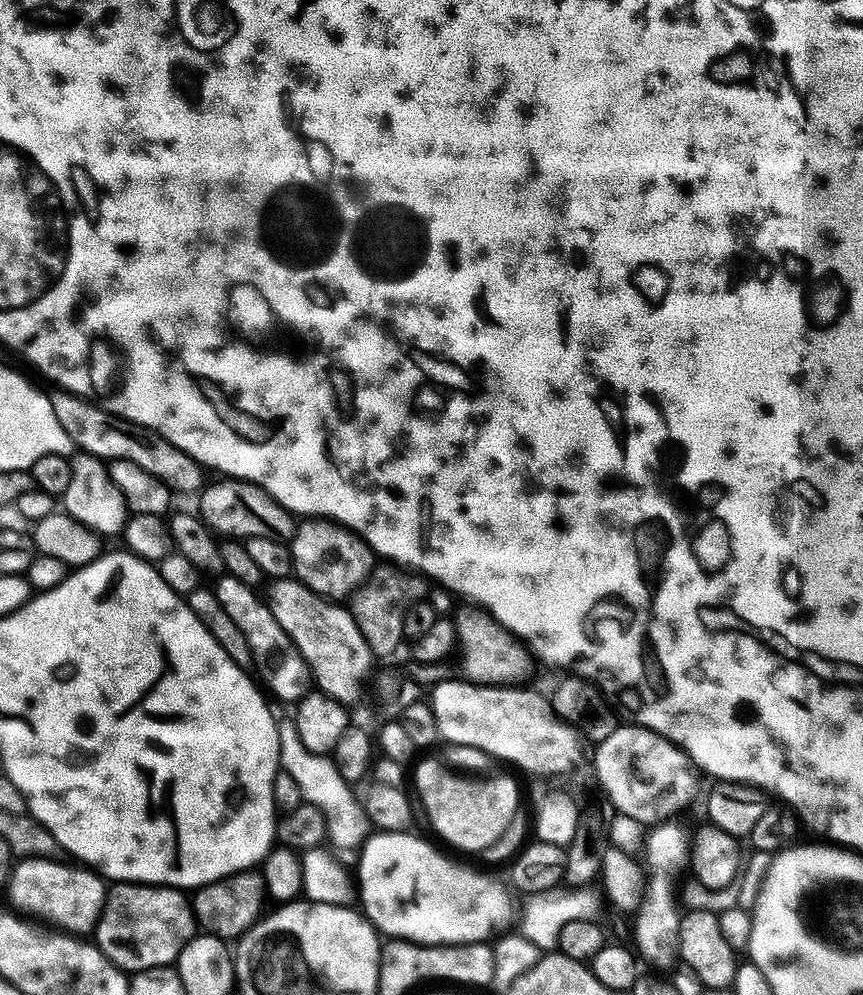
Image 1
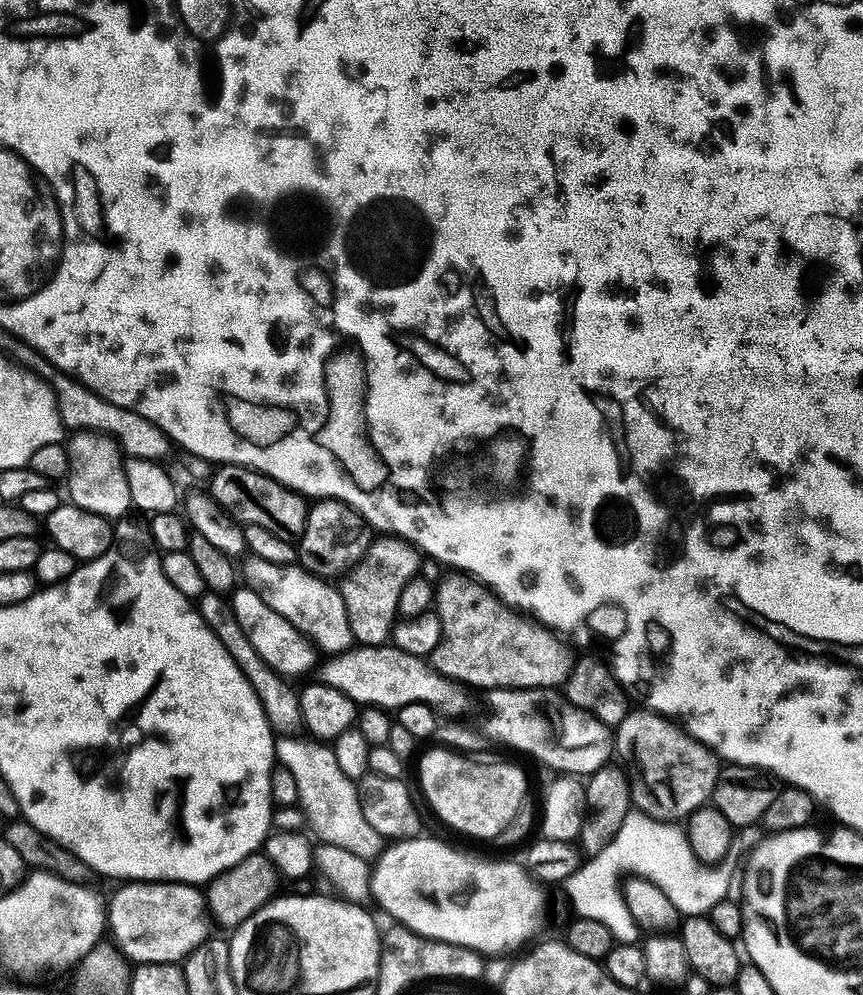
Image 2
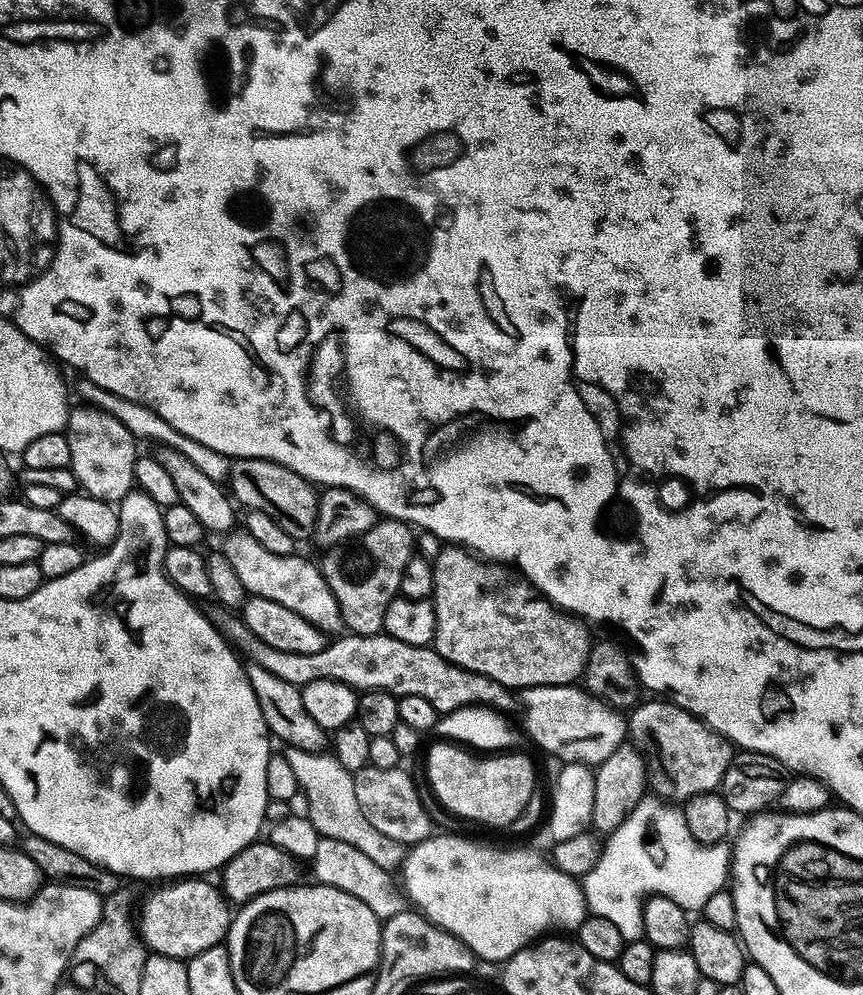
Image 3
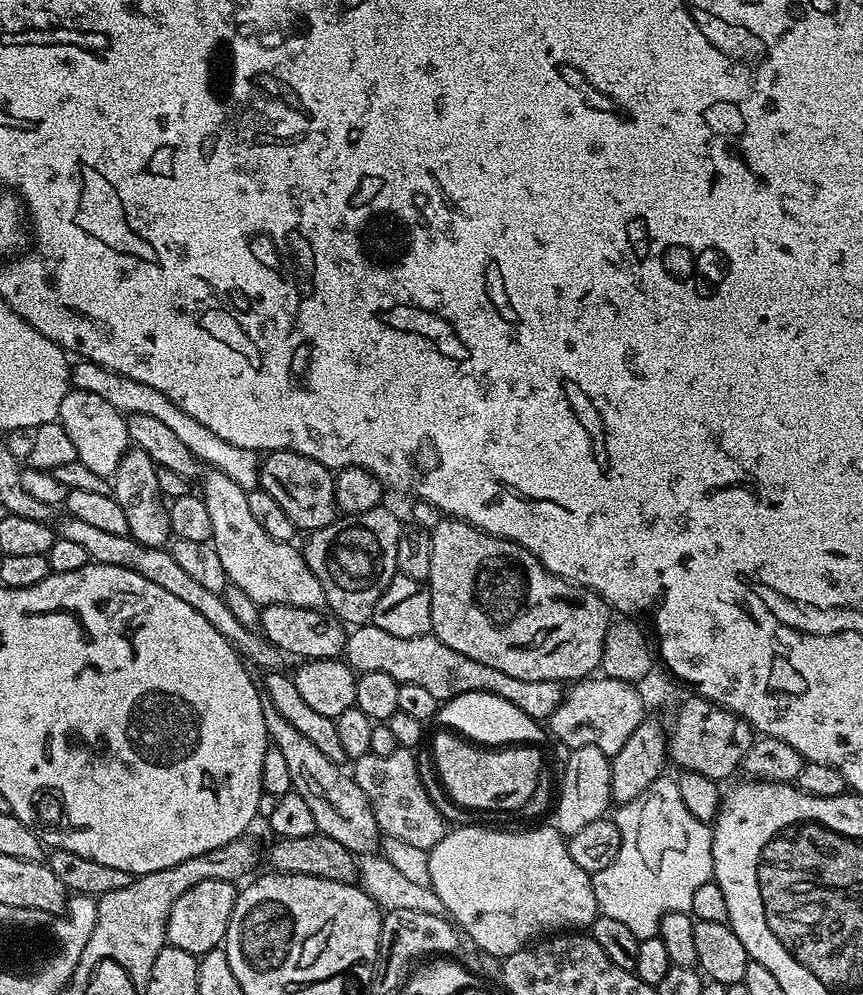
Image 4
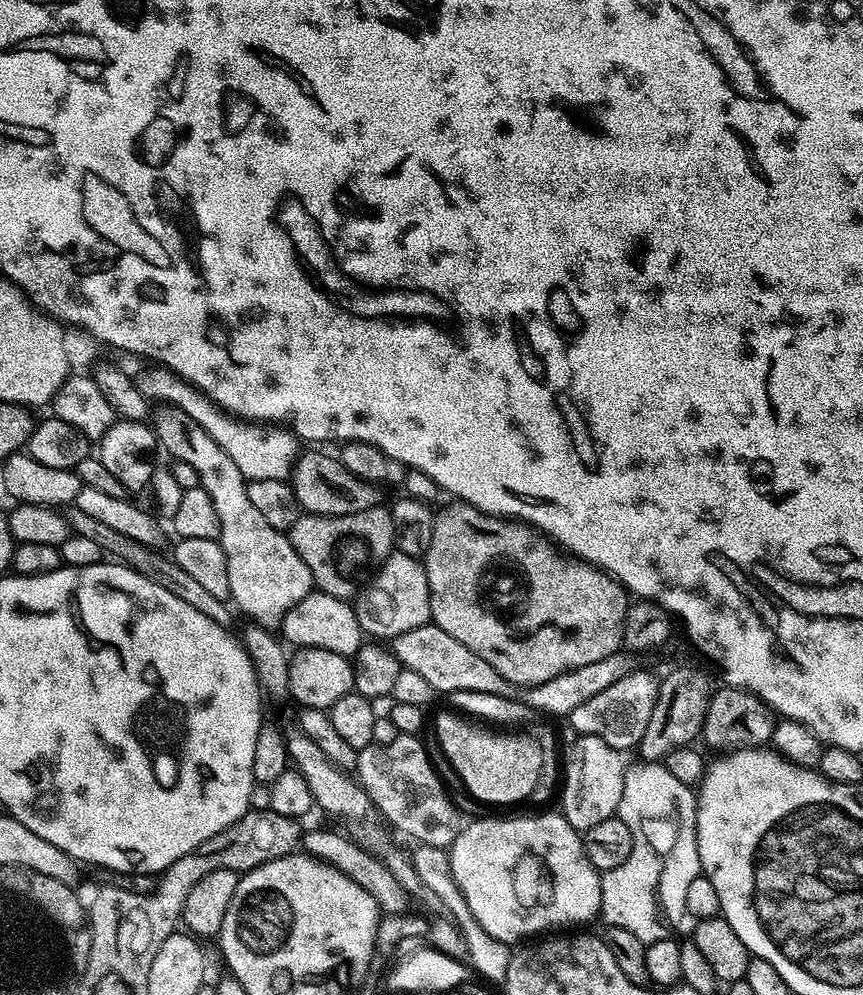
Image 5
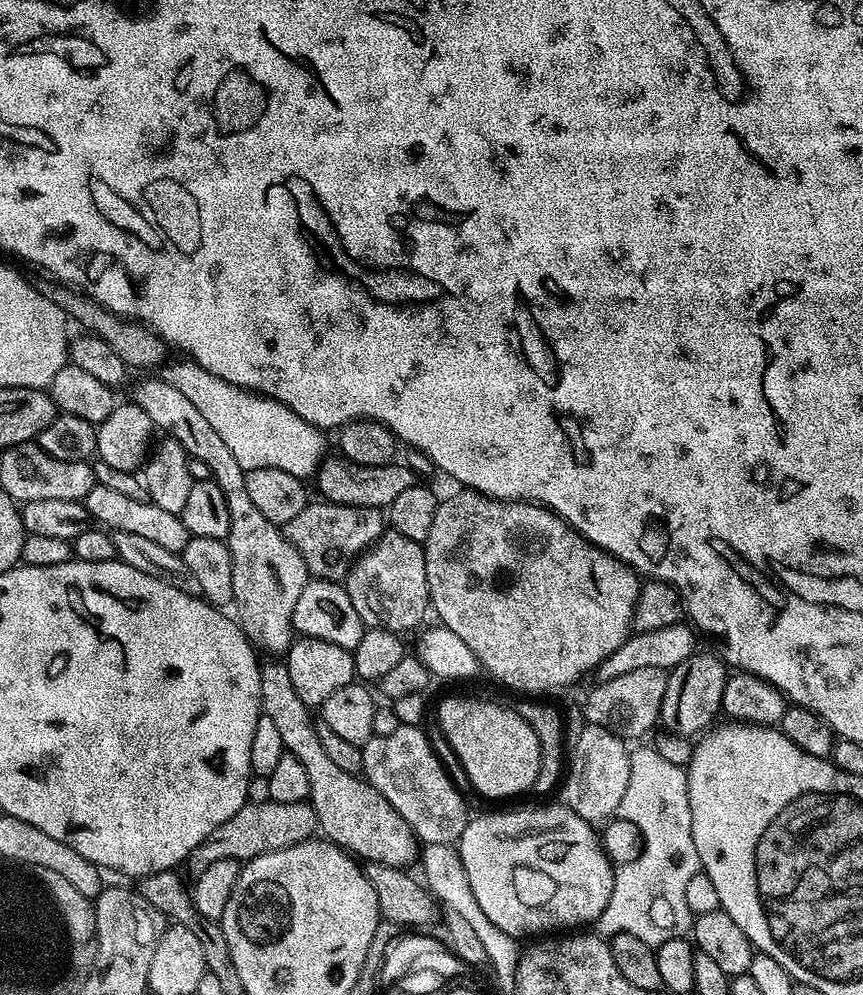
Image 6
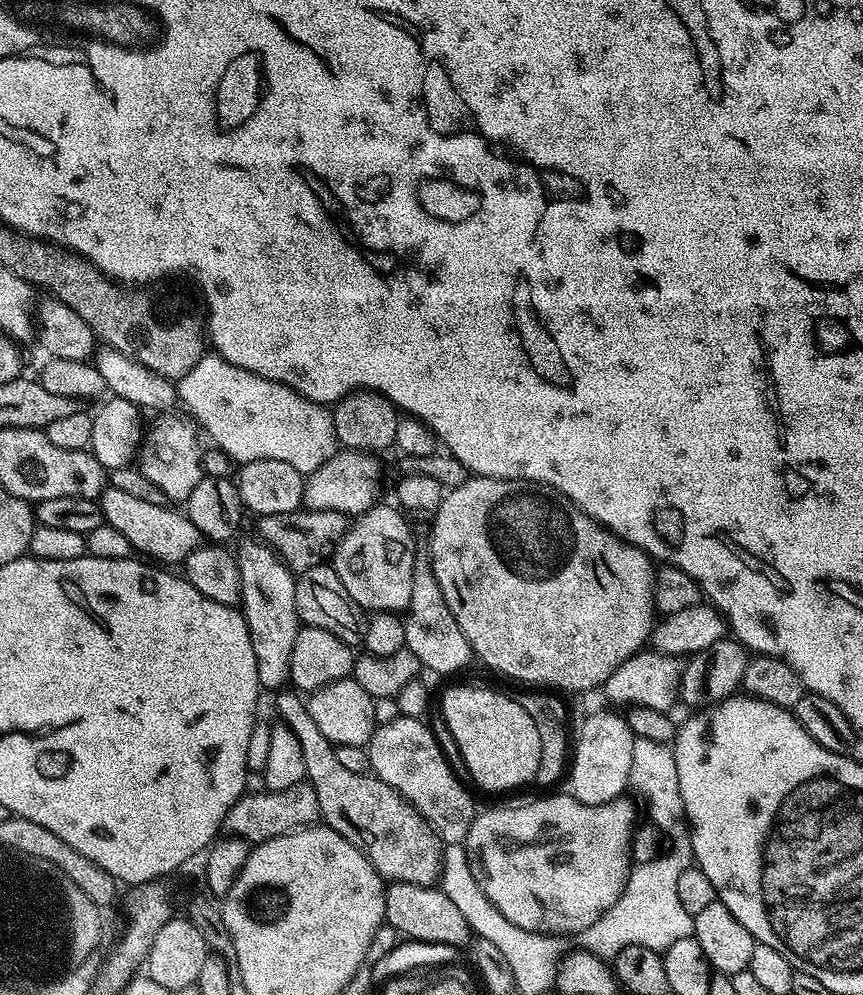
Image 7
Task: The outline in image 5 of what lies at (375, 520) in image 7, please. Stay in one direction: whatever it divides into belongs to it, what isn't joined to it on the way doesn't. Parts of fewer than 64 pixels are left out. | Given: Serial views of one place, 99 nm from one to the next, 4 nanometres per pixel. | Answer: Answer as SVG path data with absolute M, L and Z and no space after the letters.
M393 551L392 555L384 559L383 566L372 577L359 599L355 601L354 607L360 629L369 637L377 636L375 639L380 642L391 642L398 634L406 634L406 630L418 630L418 626L429 623L432 619L430 586L426 582L426 570L423 563L415 556Z

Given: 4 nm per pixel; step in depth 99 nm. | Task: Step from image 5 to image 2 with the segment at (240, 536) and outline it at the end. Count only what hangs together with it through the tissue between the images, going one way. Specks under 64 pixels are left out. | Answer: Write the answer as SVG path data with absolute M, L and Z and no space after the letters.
M249 555L244 562L243 583L253 588L258 598L270 606L270 610L278 610L278 614L282 614L290 626L297 628L307 640L312 641L321 653L335 654L353 647L350 618L346 618L346 602L335 583L307 572L299 563L275 564L254 555Z

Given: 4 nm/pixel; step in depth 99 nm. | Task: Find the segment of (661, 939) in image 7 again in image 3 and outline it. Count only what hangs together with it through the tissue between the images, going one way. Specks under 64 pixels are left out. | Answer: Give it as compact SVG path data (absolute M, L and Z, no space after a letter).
M648 794L603 841L600 858L594 870L590 870L582 877L584 901L587 902L591 915L614 922L624 941L638 940L644 934L644 906L649 898L665 896L678 902L678 906L682 906L689 913L699 913L713 894L725 891L730 880L731 867L732 850L727 843L698 842L698 838L690 834L690 826L686 826L683 807L655 794Z

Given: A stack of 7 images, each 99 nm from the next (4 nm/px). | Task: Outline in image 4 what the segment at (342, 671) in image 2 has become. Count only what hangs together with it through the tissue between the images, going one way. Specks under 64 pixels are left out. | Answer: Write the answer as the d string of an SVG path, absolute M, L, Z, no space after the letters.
M371 622L353 627L348 632L348 640L344 644L343 659L357 674L381 671L401 684L423 686L429 694L434 694L441 702L454 698L458 694L485 692L498 694L498 698L506 698L506 702L514 702L518 710L530 714L530 718L544 722L552 716L554 710L564 699L565 689L559 680L546 682L530 682L526 678L510 678L510 674L502 674L502 670L494 670L494 666L482 666L482 662L474 662L474 658L466 658L466 654L458 654L458 650L450 650L434 635L418 638L398 638L395 634L386 634L386 630L378 630Z

